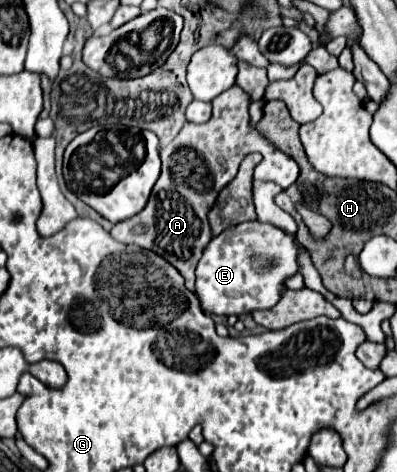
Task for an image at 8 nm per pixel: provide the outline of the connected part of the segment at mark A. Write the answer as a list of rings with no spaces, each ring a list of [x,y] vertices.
[[[233,85],[213,99],[213,115],[209,121],[199,125],[185,123],[181,133],[169,145],[161,147],[163,171],[151,191],[147,207],[135,217],[113,225],[111,237],[121,243],[133,243],[141,249],[159,253],[179,269],[179,273],[185,277],[185,285],[195,291],[195,265],[205,247],[201,241],[211,241],[213,237],[207,213],[213,207],[219,191],[237,175],[237,167],[243,157],[253,151],[263,155],[261,163],[257,165],[257,179],[269,179],[253,181],[253,201],[259,221],[271,223],[289,233],[297,233],[295,219],[275,203],[275,197],[297,181],[299,167],[289,155],[275,149],[271,141],[261,137],[261,133],[251,127],[249,95],[239,85]]]

